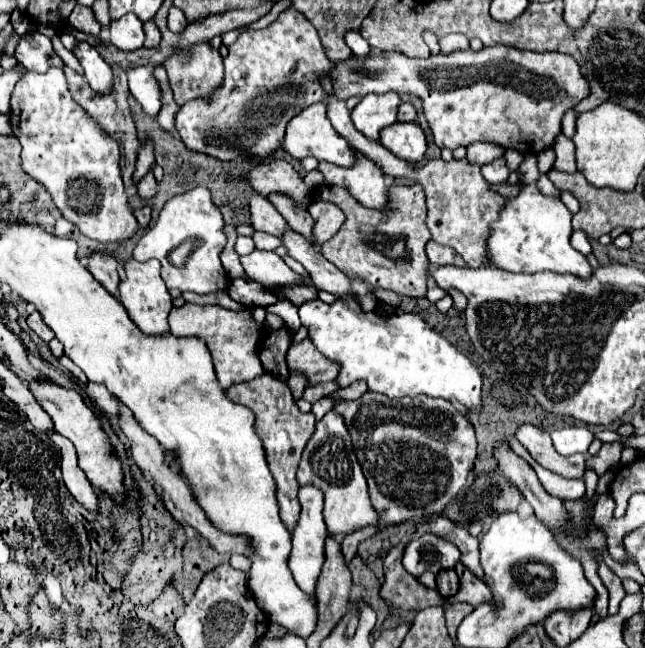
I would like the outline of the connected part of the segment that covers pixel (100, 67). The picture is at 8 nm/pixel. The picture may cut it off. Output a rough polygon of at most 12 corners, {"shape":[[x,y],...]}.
{"shape":[[88,42],[72,54],[80,60],[88,84],[110,92],[114,74]]}

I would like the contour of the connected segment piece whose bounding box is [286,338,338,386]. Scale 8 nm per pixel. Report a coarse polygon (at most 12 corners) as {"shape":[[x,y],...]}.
{"shape":[[306,338],[286,354],[288,370],[308,386],[334,380],[338,368]]}

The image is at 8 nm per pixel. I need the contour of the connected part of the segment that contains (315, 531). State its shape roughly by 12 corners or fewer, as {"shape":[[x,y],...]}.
{"shape":[[302,486],[288,568],[314,594],[324,564],[322,492]]}

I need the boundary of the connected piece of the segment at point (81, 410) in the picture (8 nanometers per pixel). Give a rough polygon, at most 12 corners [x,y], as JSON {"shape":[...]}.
{"shape":[[48,378],[28,388],[96,488],[120,500],[120,462],[96,414]]}

